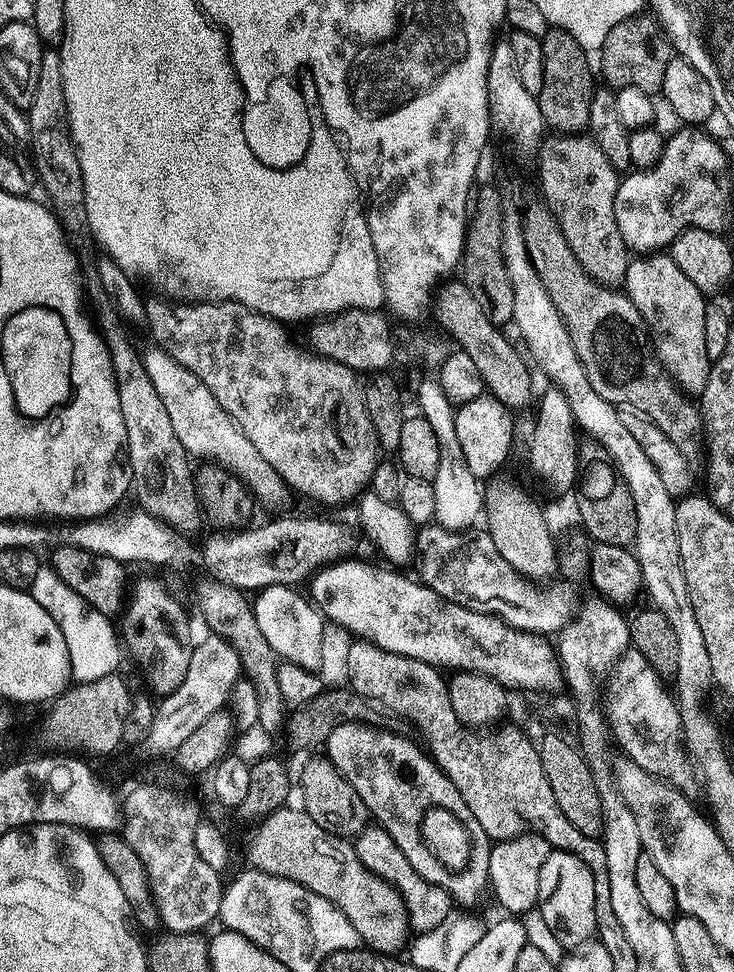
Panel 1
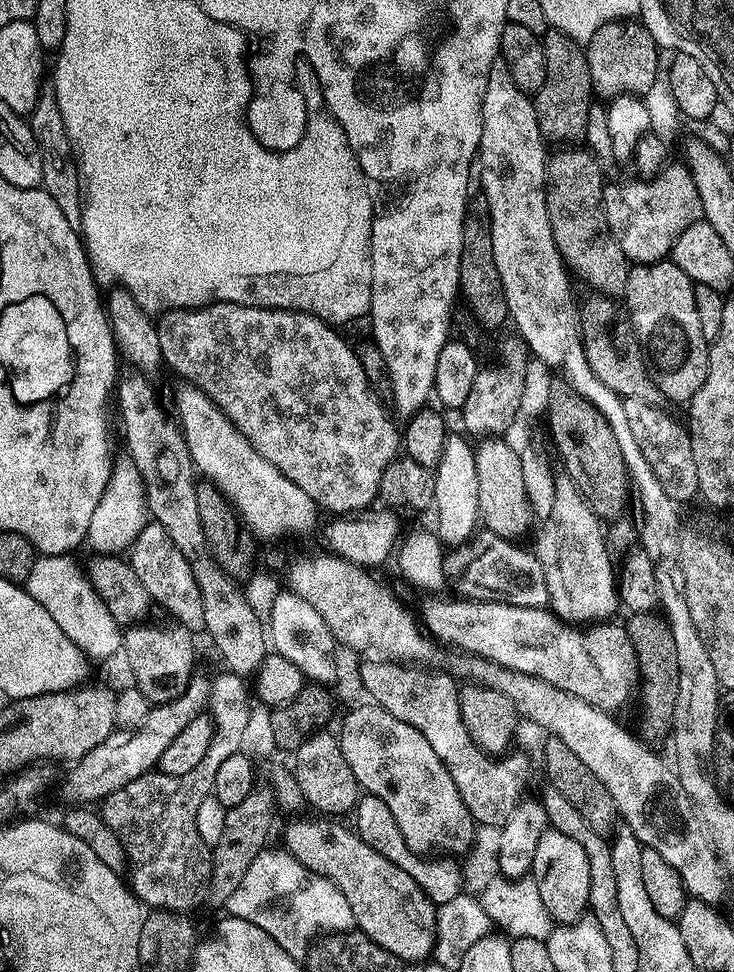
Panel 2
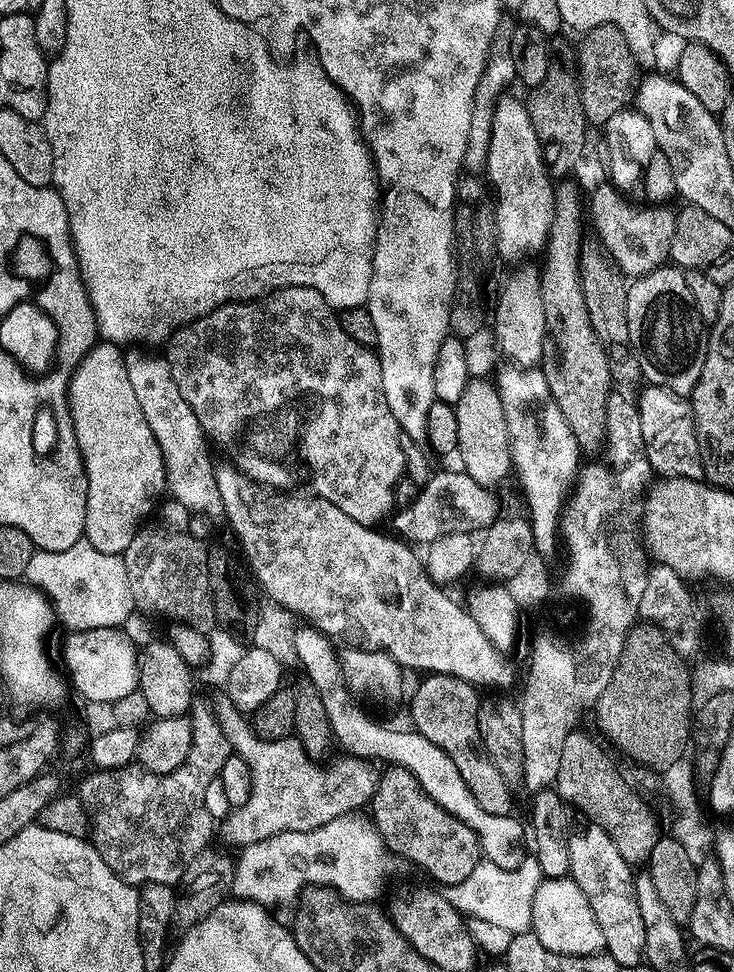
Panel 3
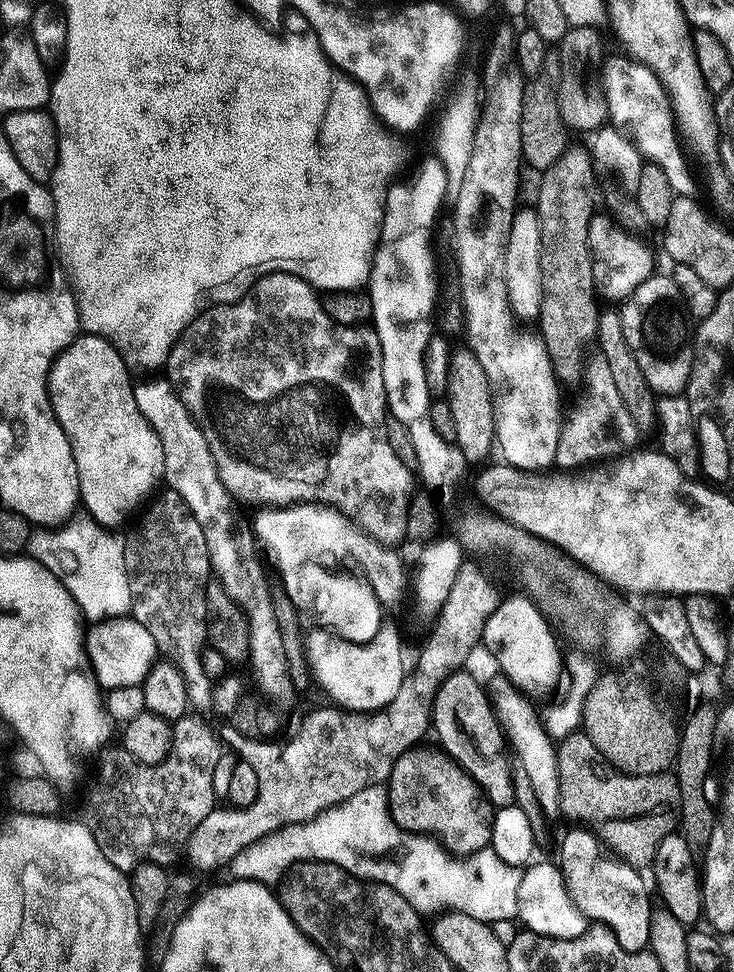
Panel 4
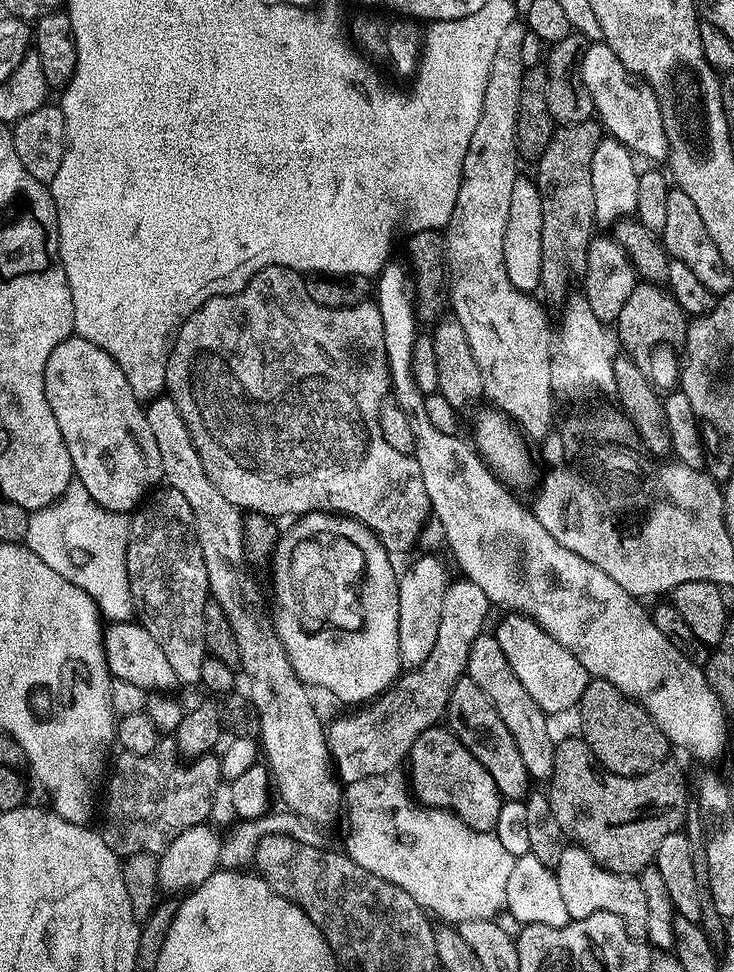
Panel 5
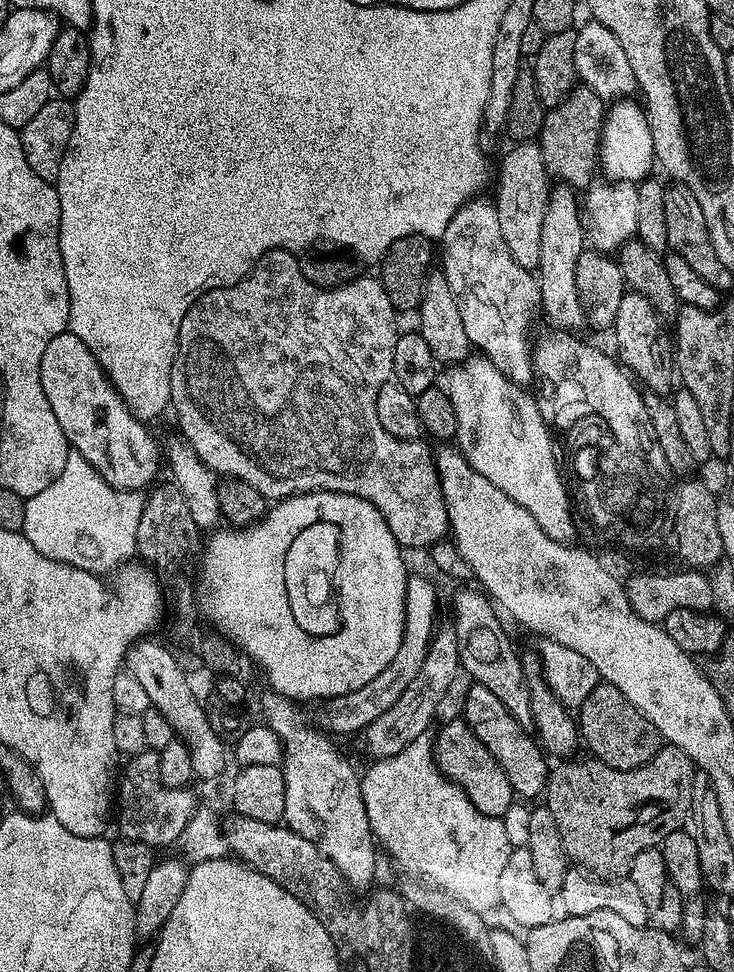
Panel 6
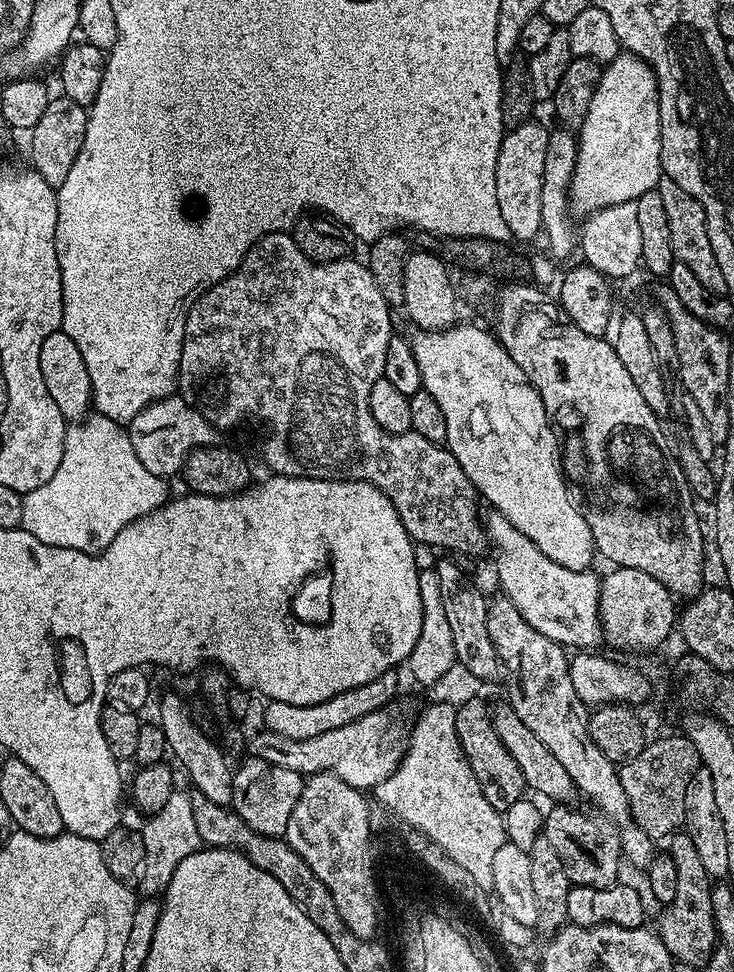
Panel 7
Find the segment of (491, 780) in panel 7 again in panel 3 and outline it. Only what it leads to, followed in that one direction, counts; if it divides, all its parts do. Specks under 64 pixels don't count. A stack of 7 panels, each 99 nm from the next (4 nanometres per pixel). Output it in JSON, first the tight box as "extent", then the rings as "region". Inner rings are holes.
{"extent":[370,766,482,886],"region":[[[388,766],[383,770],[376,782],[376,793],[372,795],[370,819],[384,839],[385,849],[405,856],[410,863],[429,872],[437,885],[455,886],[470,878],[482,863],[480,840],[474,830],[435,804],[420,788],[409,768]]]}

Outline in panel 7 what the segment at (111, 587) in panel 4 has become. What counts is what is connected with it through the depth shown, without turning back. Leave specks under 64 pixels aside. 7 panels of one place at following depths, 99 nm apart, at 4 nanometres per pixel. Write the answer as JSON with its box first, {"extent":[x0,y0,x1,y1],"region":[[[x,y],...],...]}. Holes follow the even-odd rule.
{"extent":[20,414,170,554],"region":[[[89,414],[79,422],[67,425],[62,462],[58,462],[54,478],[50,478],[46,486],[38,486],[38,490],[23,493],[20,527],[34,534],[34,538],[43,544],[95,554],[110,546],[110,542],[114,542],[117,534],[130,526],[130,522],[164,505],[170,496],[168,484],[165,477],[155,476],[138,462],[138,454],[134,454],[134,446],[130,446],[127,427],[119,428],[108,416]]]}

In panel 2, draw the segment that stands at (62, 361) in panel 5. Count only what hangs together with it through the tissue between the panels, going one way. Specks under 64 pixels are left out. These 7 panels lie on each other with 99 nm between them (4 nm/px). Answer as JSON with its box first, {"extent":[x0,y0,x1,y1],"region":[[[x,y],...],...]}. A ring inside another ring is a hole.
{"extent":[86,454,150,554],"region":[[[128,454],[122,455],[123,457],[120,460],[117,459],[112,466],[112,473],[110,474],[108,481],[106,482],[106,490],[102,490],[102,498],[98,498],[98,507],[94,510],[94,515],[90,517],[90,530],[88,531],[88,539],[86,541],[87,547],[92,547],[91,550],[96,554],[124,554],[131,549],[132,543],[134,543],[135,539],[138,538],[139,532],[143,530],[146,525],[148,525],[150,521],[150,513],[148,511],[148,489],[144,486],[144,478],[140,471],[138,470],[138,466],[132,460],[132,457]]]}

